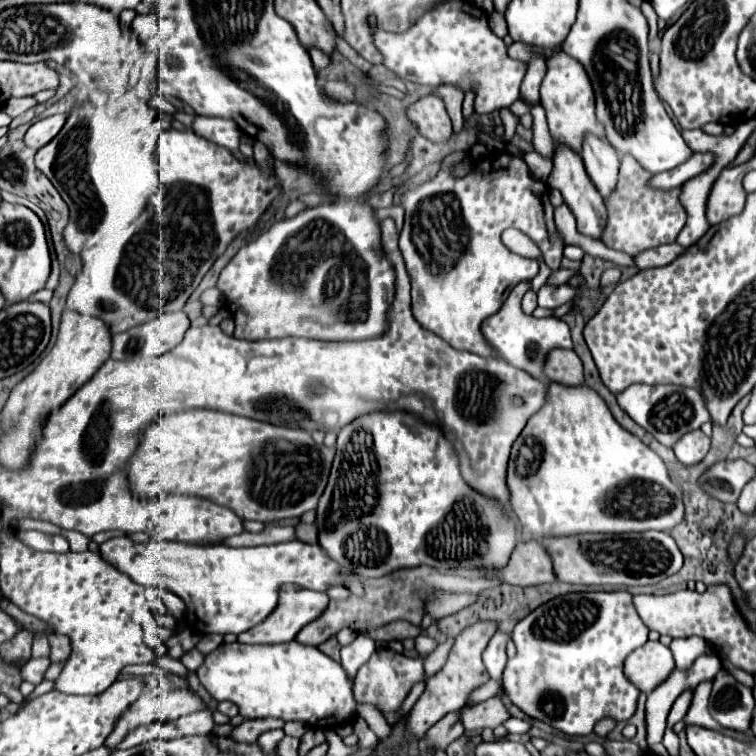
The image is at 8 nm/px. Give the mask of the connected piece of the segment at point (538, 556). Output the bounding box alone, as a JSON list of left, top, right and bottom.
[495,542,557,586]

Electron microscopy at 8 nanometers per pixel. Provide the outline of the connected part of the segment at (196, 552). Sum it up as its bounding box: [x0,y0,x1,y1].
[99,536,351,635]

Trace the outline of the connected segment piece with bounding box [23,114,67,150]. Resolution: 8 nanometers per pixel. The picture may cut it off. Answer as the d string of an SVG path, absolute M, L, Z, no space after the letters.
M55 114L55 116L49 116L49 118L37 120L37 122L35 122L33 126L29 126L29 130L25 132L23 142L25 142L29 148L39 150L39 148L45 146L49 140L53 140L53 136L57 136L57 132L63 128L65 120L67 120L67 114Z

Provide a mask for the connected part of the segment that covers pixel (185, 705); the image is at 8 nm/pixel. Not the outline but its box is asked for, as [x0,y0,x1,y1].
[109,676,203,746]

